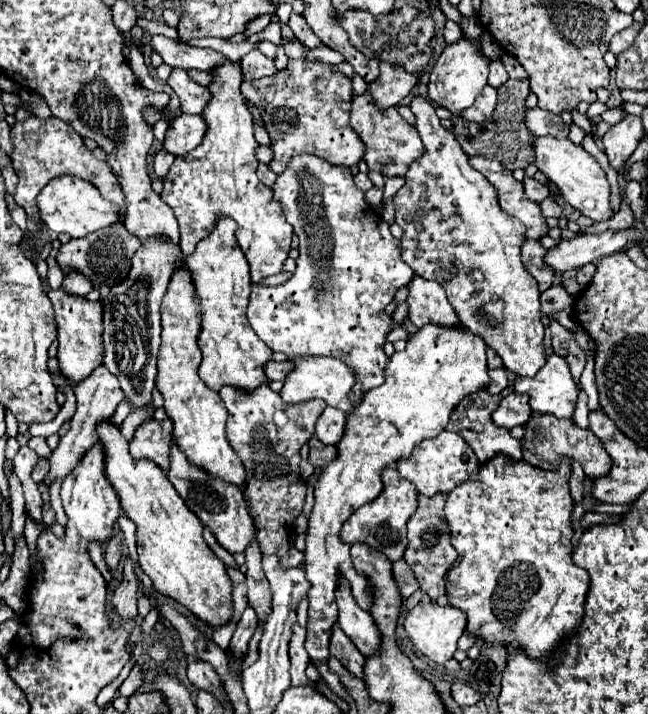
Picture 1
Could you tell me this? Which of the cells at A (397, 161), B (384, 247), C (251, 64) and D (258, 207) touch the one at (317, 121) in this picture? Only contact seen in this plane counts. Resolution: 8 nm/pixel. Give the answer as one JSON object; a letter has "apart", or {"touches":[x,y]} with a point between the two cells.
{"A":{"touches":[354,131]},"B":{"touches":[314,155]},"C":{"touches":[261,77]},"D":{"touches":[240,91]}}

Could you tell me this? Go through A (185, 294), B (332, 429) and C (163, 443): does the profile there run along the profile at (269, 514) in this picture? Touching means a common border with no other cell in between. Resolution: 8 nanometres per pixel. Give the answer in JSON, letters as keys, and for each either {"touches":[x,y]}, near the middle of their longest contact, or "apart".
{"A":{"touches":[228,440]},"B":{"touches":[317,419]},"C":"apart"}

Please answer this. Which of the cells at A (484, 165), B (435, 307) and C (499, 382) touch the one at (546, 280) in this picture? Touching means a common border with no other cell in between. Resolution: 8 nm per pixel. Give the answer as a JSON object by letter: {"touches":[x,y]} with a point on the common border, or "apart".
{"A":{"touches":[532,239]},"B":"apart","C":"apart"}

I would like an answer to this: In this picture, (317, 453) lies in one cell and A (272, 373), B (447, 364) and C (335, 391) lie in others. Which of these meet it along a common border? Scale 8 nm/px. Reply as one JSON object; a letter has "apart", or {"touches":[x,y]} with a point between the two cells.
{"A":"apart","B":{"touches":[332,460]},"C":"apart"}

